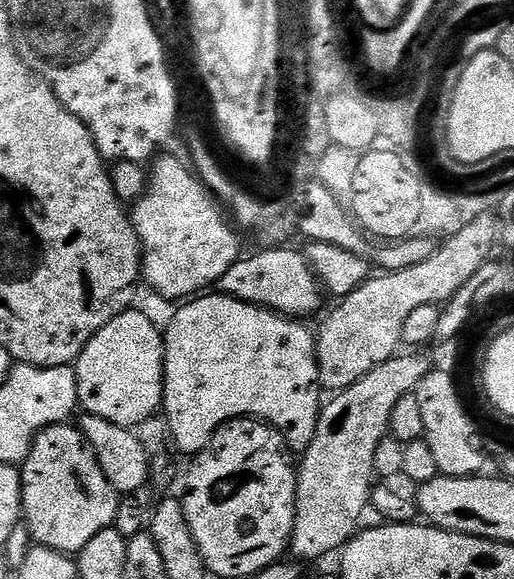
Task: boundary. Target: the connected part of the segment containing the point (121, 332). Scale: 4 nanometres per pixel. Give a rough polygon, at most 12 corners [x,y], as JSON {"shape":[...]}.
{"shape":[[106,322],[74,365],[79,407],[130,429],[164,403],[164,338]]}

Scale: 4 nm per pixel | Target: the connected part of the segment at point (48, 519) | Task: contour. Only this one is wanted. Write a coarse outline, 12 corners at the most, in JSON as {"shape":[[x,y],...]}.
{"shape":[[71,423],[38,434],[22,523],[39,547],[79,554],[121,497]]}

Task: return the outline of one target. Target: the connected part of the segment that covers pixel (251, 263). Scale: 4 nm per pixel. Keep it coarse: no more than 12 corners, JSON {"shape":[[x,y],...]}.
{"shape":[[303,251],[236,260],[219,295],[289,318],[319,310]]}

